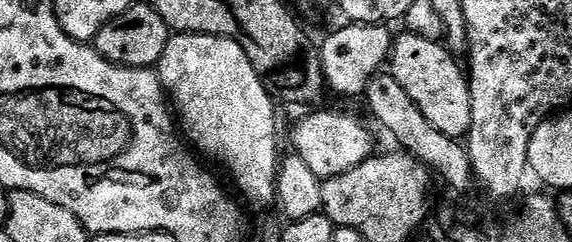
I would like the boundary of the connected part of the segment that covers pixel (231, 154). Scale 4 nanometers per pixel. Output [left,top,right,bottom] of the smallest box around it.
[157,34,281,204]

